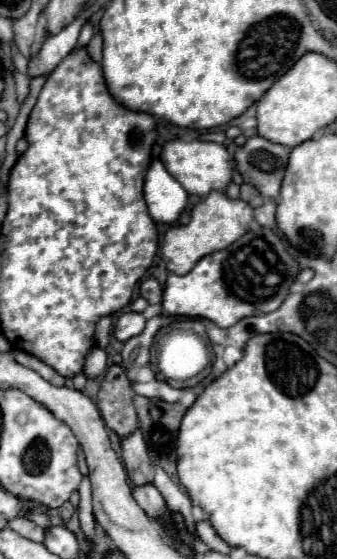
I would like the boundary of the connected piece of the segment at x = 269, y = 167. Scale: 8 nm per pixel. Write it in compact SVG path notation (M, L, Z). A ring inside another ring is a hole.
M259 135L247 139L247 143L243 147L237 147L235 151L235 165L237 165L237 171L241 173L243 181L253 185L263 197L279 197L279 189L281 189L281 179L283 179L283 173L285 173L285 167L287 167L287 159L289 159L289 153L291 149L289 147L283 147L283 145L277 145L277 143L271 143Z

